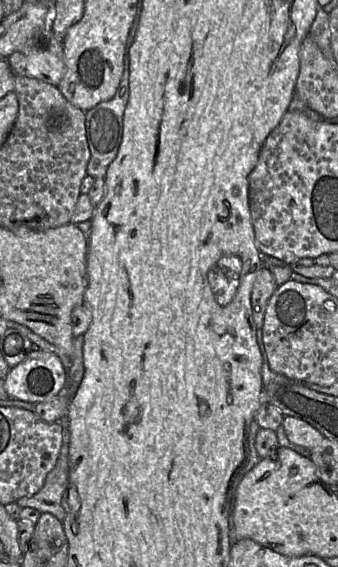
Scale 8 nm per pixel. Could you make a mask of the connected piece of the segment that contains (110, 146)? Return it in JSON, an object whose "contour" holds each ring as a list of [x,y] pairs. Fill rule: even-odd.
{"contour":[[[131,43],[129,46],[128,53],[124,53],[123,75],[113,98],[97,104],[93,108],[86,111],[85,114],[86,137],[90,150],[90,158],[86,172],[87,175],[91,176],[92,178],[106,177],[108,167],[117,156],[119,147],[122,142],[123,116],[129,99],[129,52],[132,44],[133,43]]]}

